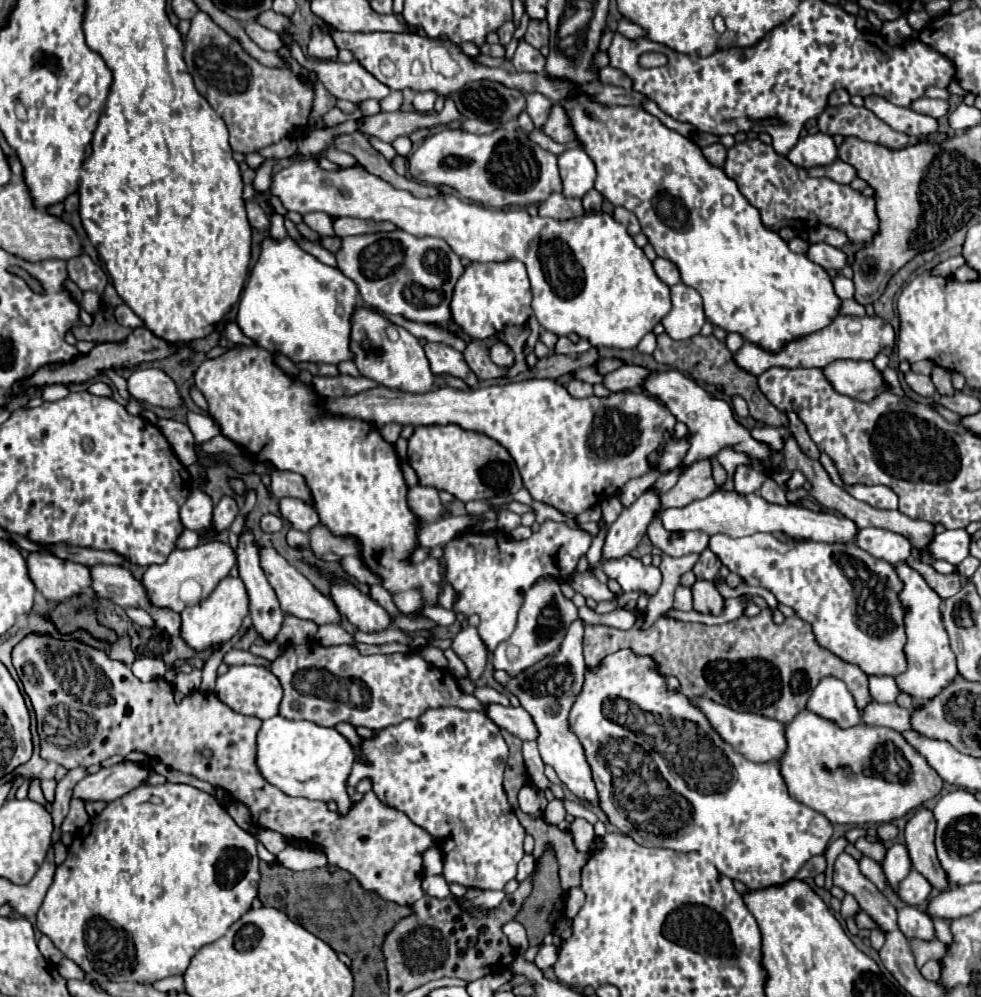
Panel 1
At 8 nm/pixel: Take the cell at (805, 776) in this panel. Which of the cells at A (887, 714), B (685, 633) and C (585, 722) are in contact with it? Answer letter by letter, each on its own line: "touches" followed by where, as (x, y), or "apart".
A: touches (882, 726)
B: touches (796, 715)
C: touches (800, 801)

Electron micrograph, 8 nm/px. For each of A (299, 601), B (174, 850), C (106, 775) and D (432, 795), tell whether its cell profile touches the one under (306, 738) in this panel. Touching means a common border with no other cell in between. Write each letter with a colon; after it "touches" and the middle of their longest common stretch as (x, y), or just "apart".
A: apart
B: apart
C: apart
D: touches (351, 769)

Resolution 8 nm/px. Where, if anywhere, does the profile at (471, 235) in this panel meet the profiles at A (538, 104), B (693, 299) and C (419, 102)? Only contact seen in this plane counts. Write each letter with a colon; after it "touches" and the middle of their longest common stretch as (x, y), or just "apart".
A: apart
B: touches (671, 304)
C: apart

